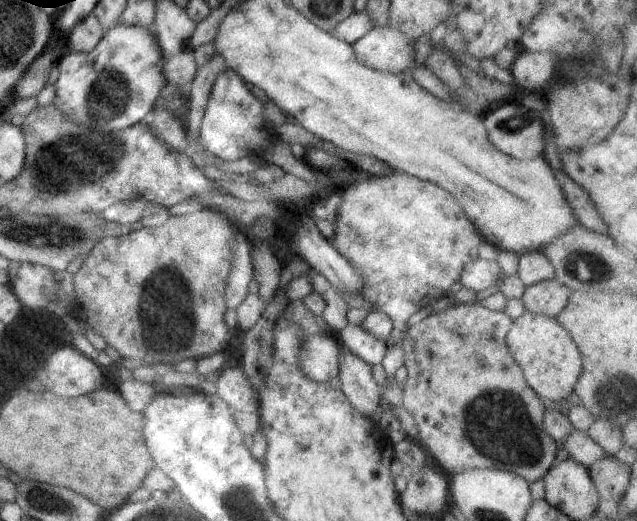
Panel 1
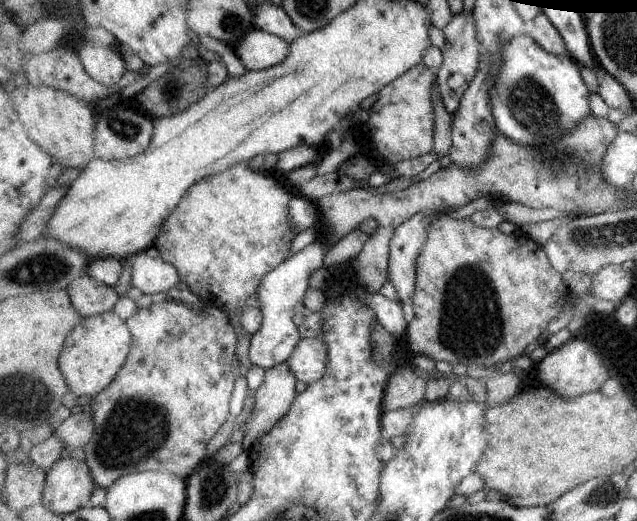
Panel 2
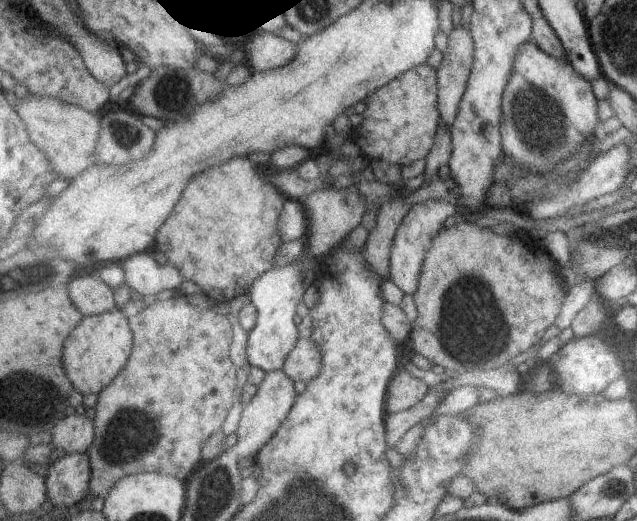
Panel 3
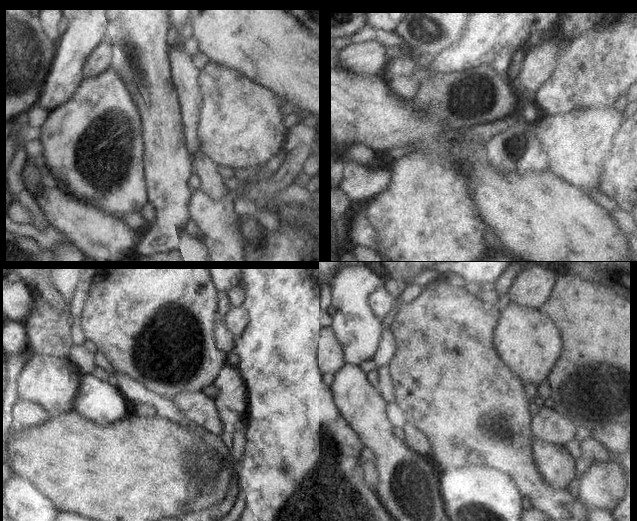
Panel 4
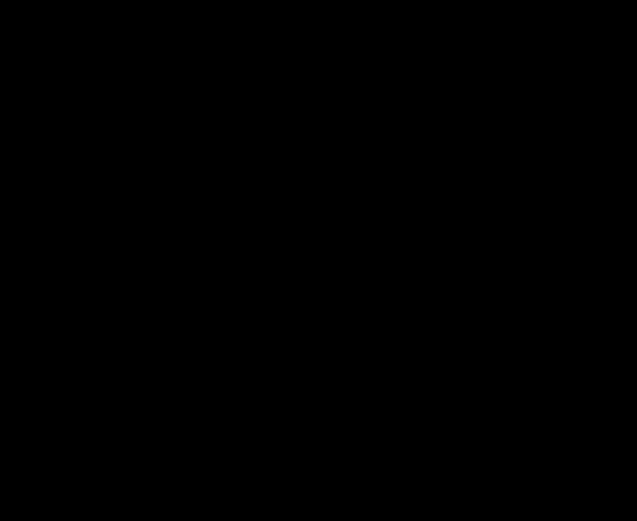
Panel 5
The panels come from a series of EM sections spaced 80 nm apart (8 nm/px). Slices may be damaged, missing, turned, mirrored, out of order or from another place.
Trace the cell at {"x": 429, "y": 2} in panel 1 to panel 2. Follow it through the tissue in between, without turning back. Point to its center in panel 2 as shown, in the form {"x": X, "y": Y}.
{"x": 220, "y": 13}

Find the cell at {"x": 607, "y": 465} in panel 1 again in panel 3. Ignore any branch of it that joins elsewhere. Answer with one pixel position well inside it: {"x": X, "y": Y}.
{"x": 22, "y": 490}

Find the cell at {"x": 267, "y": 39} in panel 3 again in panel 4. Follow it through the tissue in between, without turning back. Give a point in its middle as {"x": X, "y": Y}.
{"x": 369, "y": 58}

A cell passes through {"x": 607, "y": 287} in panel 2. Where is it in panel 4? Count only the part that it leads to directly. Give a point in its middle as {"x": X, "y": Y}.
{"x": 16, "y": 300}

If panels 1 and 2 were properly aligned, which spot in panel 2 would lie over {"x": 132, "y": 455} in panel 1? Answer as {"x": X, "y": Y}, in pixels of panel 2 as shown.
{"x": 504, "y": 455}

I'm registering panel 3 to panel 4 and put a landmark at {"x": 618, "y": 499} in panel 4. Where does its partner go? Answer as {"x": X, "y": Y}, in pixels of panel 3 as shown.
{"x": 6, "y": 508}

